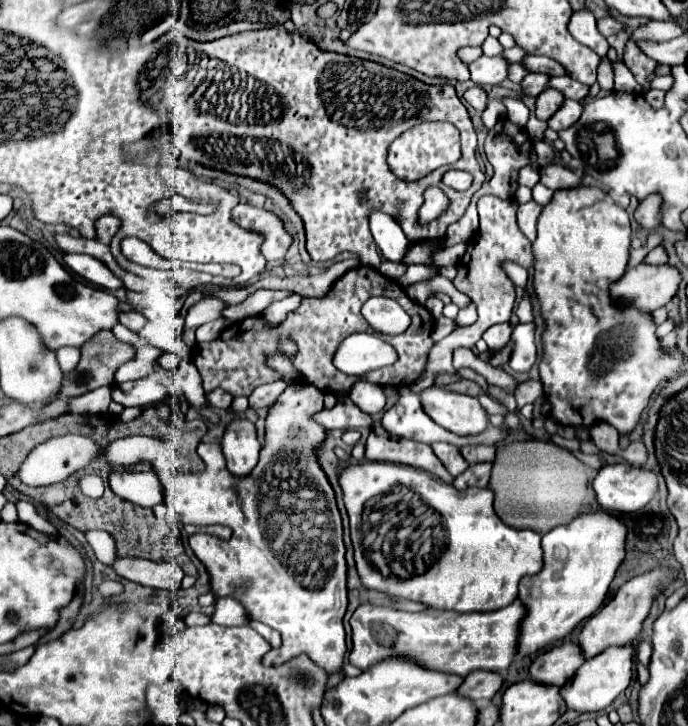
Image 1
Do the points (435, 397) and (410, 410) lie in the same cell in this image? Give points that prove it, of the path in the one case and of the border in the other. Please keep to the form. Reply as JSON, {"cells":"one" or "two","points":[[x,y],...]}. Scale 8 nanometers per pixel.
{"cells":"two","points":[[419,394],[424,412],[438,426],[458,436],[481,434],[489,424]]}

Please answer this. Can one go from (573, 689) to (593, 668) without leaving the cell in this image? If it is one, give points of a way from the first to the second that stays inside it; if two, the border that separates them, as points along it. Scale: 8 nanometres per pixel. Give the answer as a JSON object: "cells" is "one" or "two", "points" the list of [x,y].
{"cells":"one","points":[[584,680]]}

